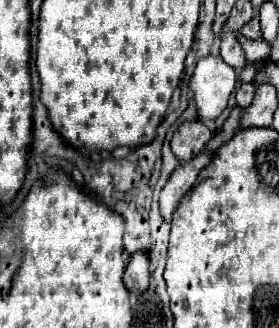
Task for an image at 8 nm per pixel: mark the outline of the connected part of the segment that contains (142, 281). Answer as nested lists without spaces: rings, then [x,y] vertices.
[[[133,253],[125,269],[125,285],[129,291],[145,291],[149,287],[149,257],[147,253]]]

